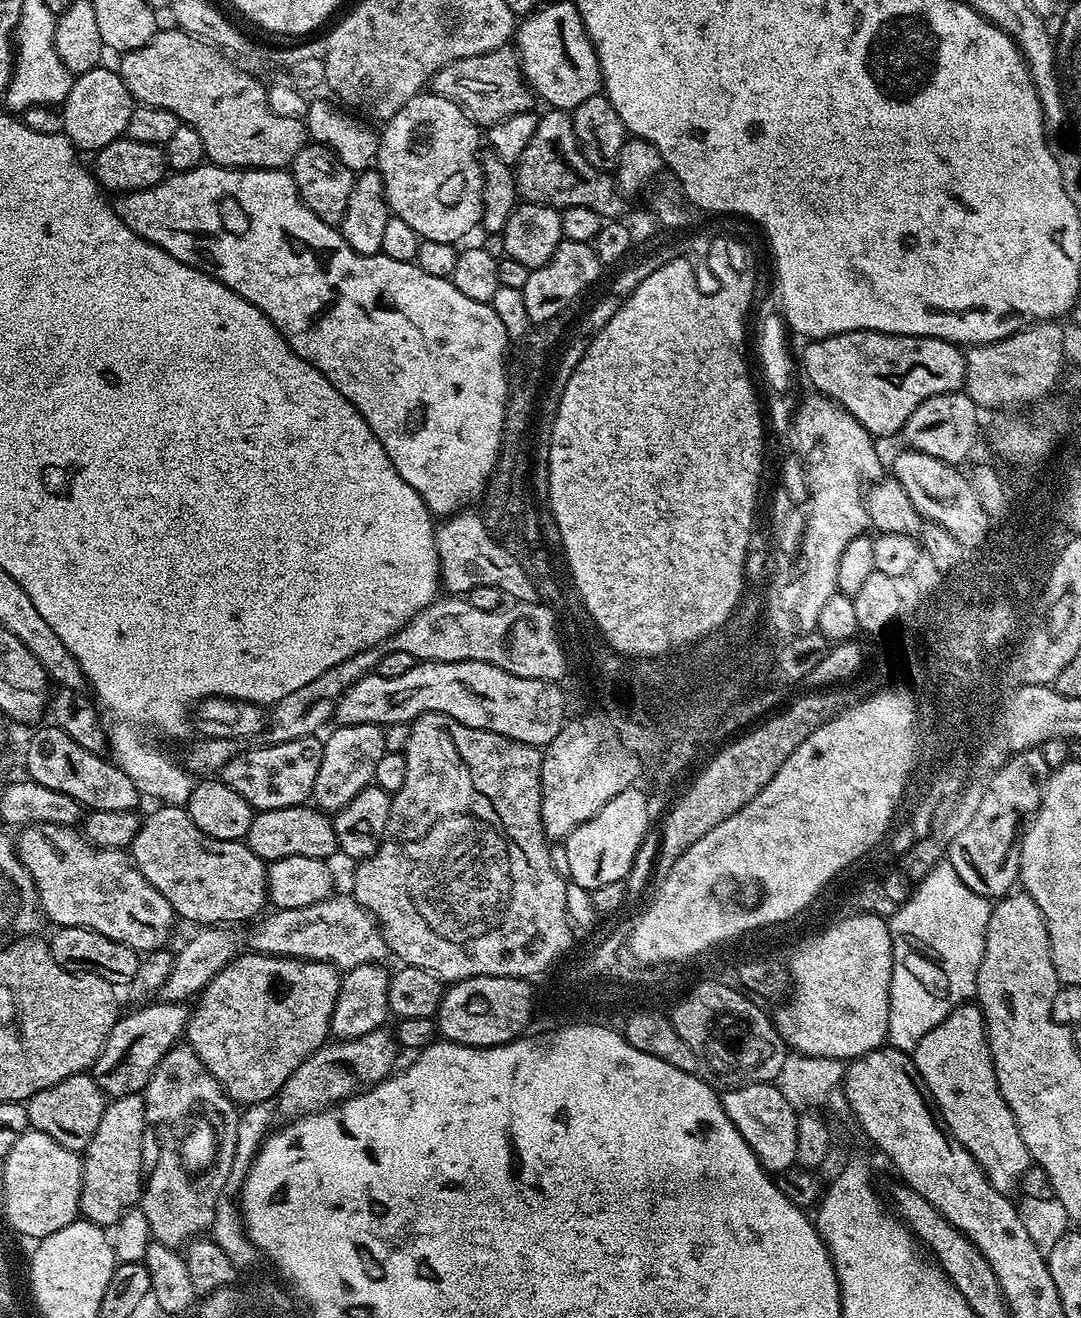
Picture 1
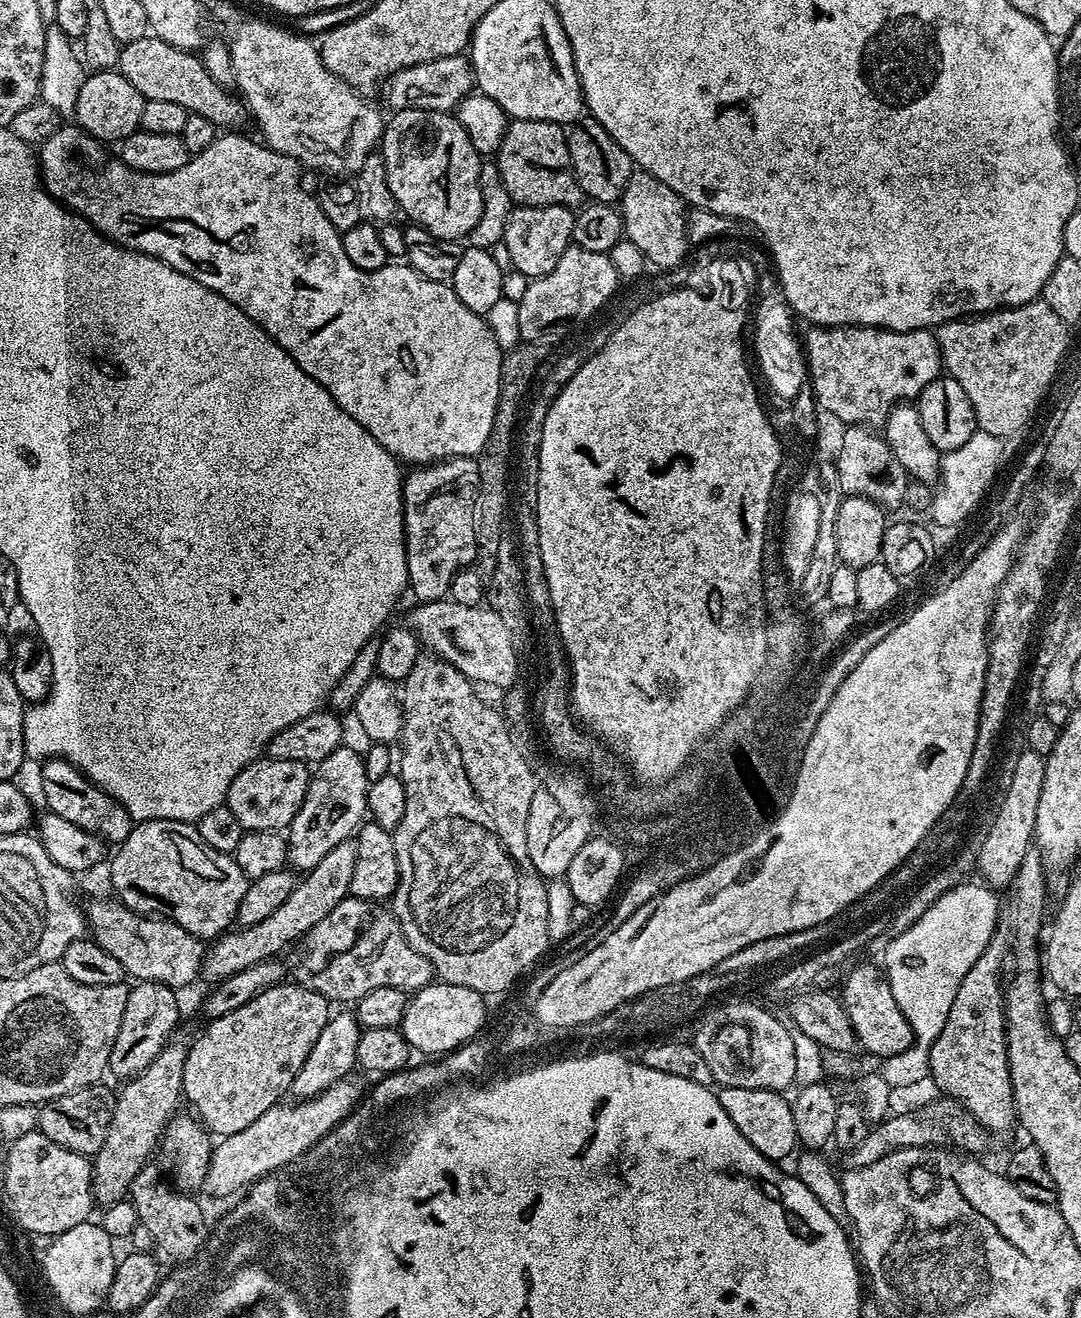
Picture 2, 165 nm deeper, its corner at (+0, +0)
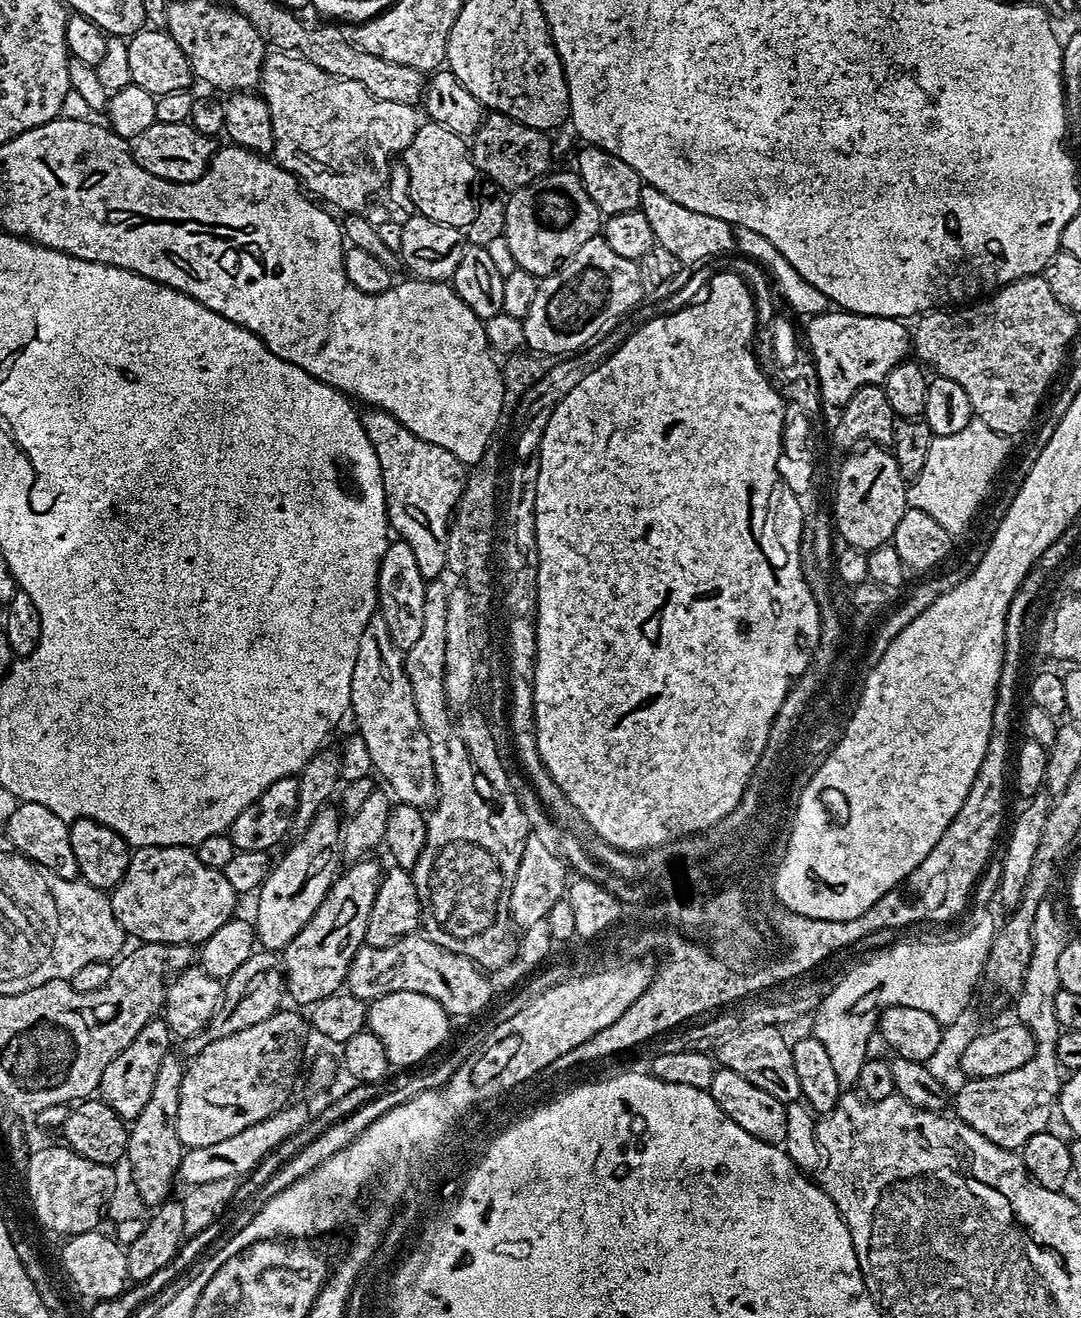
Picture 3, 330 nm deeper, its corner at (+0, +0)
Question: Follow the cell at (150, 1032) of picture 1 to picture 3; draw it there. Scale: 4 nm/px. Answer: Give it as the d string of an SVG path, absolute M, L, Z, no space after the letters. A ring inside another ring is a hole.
M365 858L349 863L348 869L345 872L343 869L333 880L332 889L326 894L322 906L318 906L314 918L310 918L310 922L306 922L282 950L282 971L289 1001L311 1006L345 987L354 954L365 947L366 926L378 894L382 868L374 861Z

